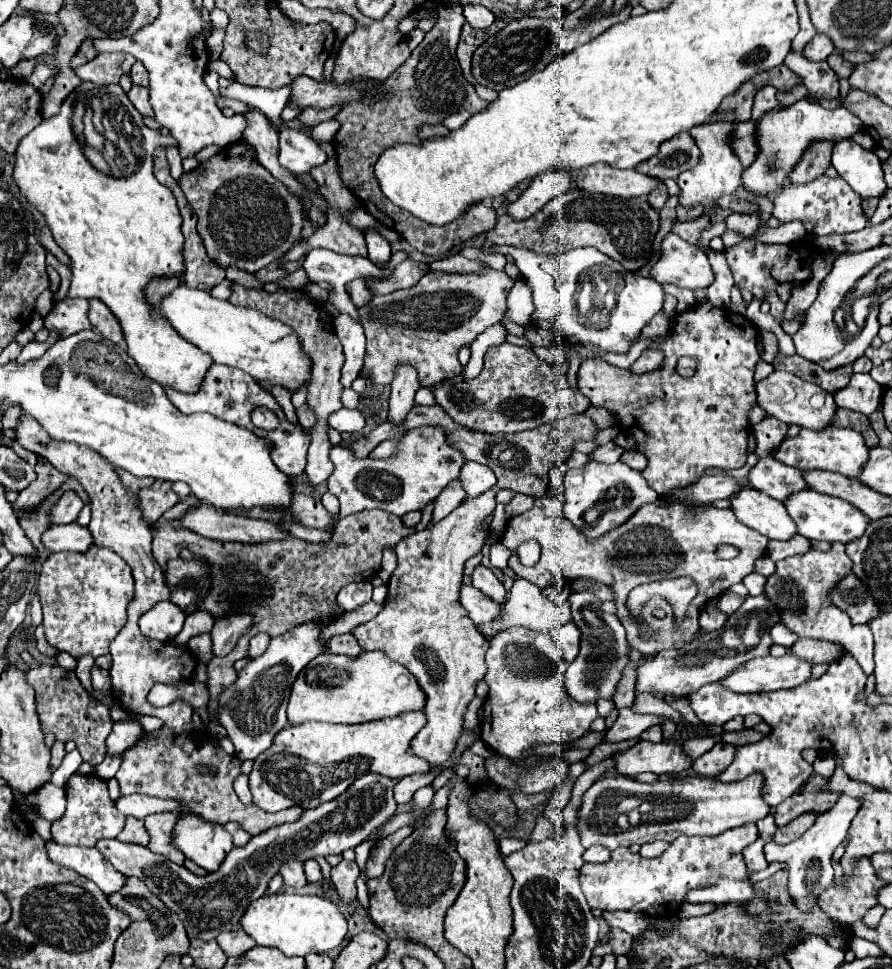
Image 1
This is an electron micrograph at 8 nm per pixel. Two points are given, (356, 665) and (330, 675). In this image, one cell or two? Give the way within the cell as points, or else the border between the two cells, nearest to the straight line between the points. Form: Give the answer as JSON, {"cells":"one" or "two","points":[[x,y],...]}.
{"cells":"one","points":[[340,669]]}

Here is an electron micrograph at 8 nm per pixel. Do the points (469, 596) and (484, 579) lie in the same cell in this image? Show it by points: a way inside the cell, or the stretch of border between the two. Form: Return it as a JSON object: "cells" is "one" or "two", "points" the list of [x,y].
{"cells":"two","points":[[471,584],[481,592],[484,592],[484,594],[487,594],[490,598],[492,598],[493,601],[499,602],[501,605],[503,605]]}

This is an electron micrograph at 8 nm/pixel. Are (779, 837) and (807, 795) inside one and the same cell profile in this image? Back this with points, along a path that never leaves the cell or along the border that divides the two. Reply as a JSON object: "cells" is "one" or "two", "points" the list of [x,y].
{"cells":"two","points":[[779,827],[785,826],[794,818],[800,816],[800,814],[811,811],[819,813]]}

